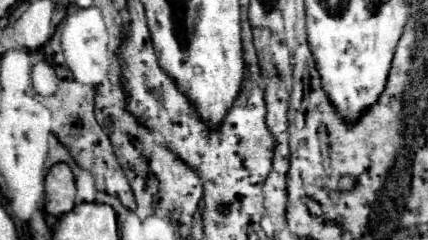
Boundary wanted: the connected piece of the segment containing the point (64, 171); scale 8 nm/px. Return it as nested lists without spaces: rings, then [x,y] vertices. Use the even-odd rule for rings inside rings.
[[[56,164],[46,174],[46,206],[44,210],[52,216],[62,216],[74,208],[74,176],[66,164]]]

